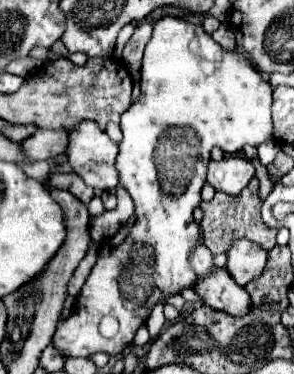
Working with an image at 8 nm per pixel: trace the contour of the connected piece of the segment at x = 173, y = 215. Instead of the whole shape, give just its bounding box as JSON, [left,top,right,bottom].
[52,16,276,358]

